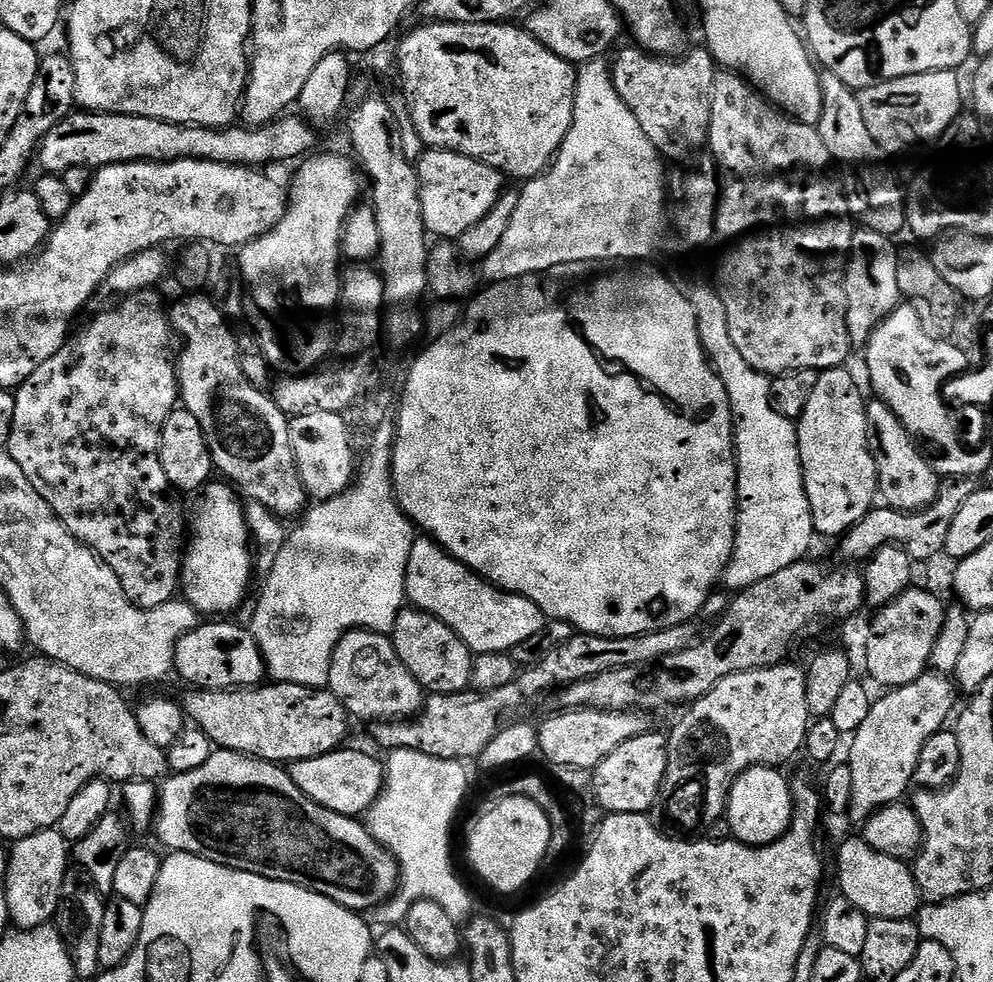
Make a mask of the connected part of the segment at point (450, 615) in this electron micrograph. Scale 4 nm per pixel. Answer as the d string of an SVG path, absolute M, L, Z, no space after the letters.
M417 538L412 543L406 566L404 595L409 605L446 622L446 626L450 626L450 630L454 630L454 634L458 634L458 638L462 638L464 645L474 654L511 653L518 642L526 642L526 638L538 634L546 623L544 612L534 606L534 602L495 588L431 538Z

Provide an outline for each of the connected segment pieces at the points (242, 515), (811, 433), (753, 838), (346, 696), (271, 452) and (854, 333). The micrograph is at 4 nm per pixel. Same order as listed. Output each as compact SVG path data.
M209 482L204 485L202 491L195 497L196 505L193 508L190 508L190 531L186 536L186 547L182 553L182 563L180 566L180 586L179 591L182 593L183 599L186 603L189 604L193 610L196 611L201 617L204 618L224 618L227 612L232 612L240 603L244 600L244 595L248 592L248 583L252 580L252 560L254 564L254 552L251 548L248 549L248 544L250 546L250 533L248 528L248 517L246 515L245 507L241 504L241 501L238 499L237 493L233 491L227 483L219 482Z
M847 367L825 368L806 410L796 424L798 454L806 498L810 502L812 526L817 533L839 538L862 518L878 500L878 474L868 445L868 410L860 384L848 373Z
M757 766L747 768L739 778L732 783L726 801L726 819L730 822L733 837L742 844L752 844L755 848L766 846L786 834L792 824L792 785L789 777L784 777L779 767Z
M367 630L348 632L338 642L330 662L327 691L348 711L349 717L356 719L357 716L363 722L387 722L415 717L423 709L426 699L425 688L402 666L391 639L385 633Z
M208 294L184 297L170 308L173 333L184 339L184 349L179 349L176 360L176 379L180 381L183 407L202 426L215 471L219 475L221 472L225 476L221 477L245 501L260 504L277 518L299 517L310 497L295 464L289 417L278 410L267 391L248 383L240 365L237 337L232 337L231 330L224 325L226 316L221 305L219 308Z
M861 227L853 231L848 266L844 269L846 318L853 349L863 349L876 327L902 303L897 281L898 248L892 244L895 244L893 237L878 234L869 228Z

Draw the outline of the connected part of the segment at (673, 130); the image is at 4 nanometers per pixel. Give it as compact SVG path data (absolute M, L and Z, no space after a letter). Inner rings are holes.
M629 46L610 64L618 98L630 106L630 114L634 114L638 126L642 126L642 134L646 134L661 157L669 161L680 160L695 148L703 149L708 142L712 83L718 65L707 47L699 47L685 51L679 58L669 58L650 56L642 48Z

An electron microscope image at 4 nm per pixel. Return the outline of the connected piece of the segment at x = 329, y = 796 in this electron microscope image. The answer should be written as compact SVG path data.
M348 747L327 752L318 758L294 762L290 765L290 775L294 786L298 786L298 790L302 790L302 794L306 794L306 798L310 798L318 806L334 810L334 814L360 818L380 797L386 779L386 768L381 761L380 764L376 761L379 759L373 753Z

